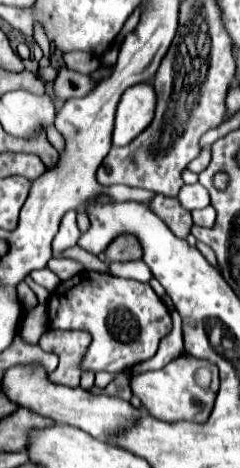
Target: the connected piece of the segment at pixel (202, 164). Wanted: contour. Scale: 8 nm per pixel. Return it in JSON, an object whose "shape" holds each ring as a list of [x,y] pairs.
{"shape":[[[204,148],[204,150],[202,150],[202,154],[200,154],[198,158],[194,158],[194,162],[190,162],[190,164],[188,164],[188,170],[192,170],[192,172],[200,174],[200,172],[208,166],[208,162],[210,162],[210,150],[208,150],[208,148]]]}

